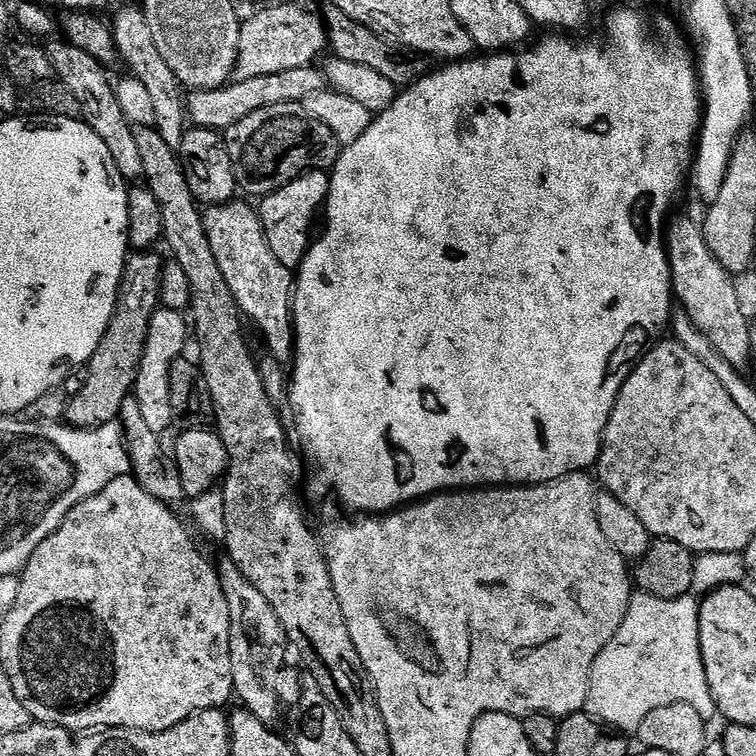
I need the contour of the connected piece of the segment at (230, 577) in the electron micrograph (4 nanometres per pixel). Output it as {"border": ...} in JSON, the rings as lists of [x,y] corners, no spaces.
{"border":[[[221,559],[222,562],[215,565],[217,574],[220,575],[222,590],[225,594],[227,605],[230,608],[230,661],[233,666],[235,699],[241,700],[243,707],[250,713],[254,714],[254,718],[258,718],[262,723],[269,726],[276,726],[280,720],[280,715],[283,714],[284,708],[292,708],[300,700],[300,668],[302,664],[301,657],[298,655],[294,645],[288,641],[286,630],[282,626],[282,622],[278,622],[278,614],[274,614],[274,609],[271,608],[270,602],[266,602],[266,598],[261,592],[256,589],[250,582],[250,578],[246,578],[246,574],[242,574],[242,570],[238,570],[238,566],[230,559]]]}

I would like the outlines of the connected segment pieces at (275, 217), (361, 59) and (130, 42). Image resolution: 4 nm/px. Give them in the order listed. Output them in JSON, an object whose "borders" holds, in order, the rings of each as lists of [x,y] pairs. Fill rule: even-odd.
{"borders":[[[[307,172],[259,201],[258,211],[266,242],[270,242],[270,250],[274,250],[274,255],[278,262],[282,262],[282,266],[296,270],[304,261],[304,255],[314,240],[312,223],[316,220],[316,211],[325,207],[328,198],[329,179],[328,172]]],[[[328,2],[322,11],[325,28],[328,29],[328,48],[331,55],[342,62],[355,62],[357,66],[366,66],[382,74],[382,78],[390,78],[397,89],[403,90],[411,84],[417,84],[430,71],[429,57],[420,52],[409,52],[407,48],[393,46],[389,40],[383,40],[374,30],[354,22],[350,14],[346,14],[334,2]]],[[[143,7],[124,8],[113,20],[110,20],[112,37],[116,43],[119,59],[129,68],[131,75],[150,93],[154,102],[155,129],[158,135],[170,145],[179,149],[186,131],[186,100],[182,95],[182,85],[179,78],[166,66],[166,58],[162,58],[158,46],[154,43],[154,34],[150,34],[150,22],[146,22]]]]}

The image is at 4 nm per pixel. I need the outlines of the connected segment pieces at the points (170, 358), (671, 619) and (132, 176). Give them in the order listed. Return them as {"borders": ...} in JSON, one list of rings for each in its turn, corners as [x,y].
{"borders":[[[[163,306],[156,309],[150,324],[146,350],[142,354],[142,366],[138,370],[134,395],[138,406],[142,406],[143,420],[150,425],[150,430],[161,434],[167,433],[167,428],[174,424],[170,404],[170,368],[185,355],[184,343],[188,336],[190,340],[190,324],[185,313]]],[[[637,591],[626,610],[626,618],[618,634],[614,634],[612,641],[604,647],[602,654],[598,654],[594,662],[592,687],[588,689],[586,711],[588,715],[595,716],[609,729],[629,734],[628,732],[635,733],[639,729],[646,714],[671,704],[694,706],[694,710],[702,714],[705,722],[712,722],[712,719],[717,719],[718,716],[716,703],[710,694],[710,686],[706,682],[706,670],[702,662],[700,600],[692,594],[667,600]]],[[[53,39],[51,41],[53,44],[47,45],[46,48],[55,79],[65,84],[70,90],[70,94],[74,94],[74,98],[78,98],[78,106],[84,123],[92,127],[94,134],[98,134],[98,138],[102,138],[102,142],[106,142],[110,154],[114,157],[114,166],[118,166],[125,181],[139,181],[143,177],[144,171],[142,170],[142,157],[139,154],[138,146],[134,143],[132,133],[134,126],[128,121],[126,114],[122,114],[122,106],[118,106],[116,85],[113,77],[108,77],[109,69],[100,64],[98,58],[86,54],[86,50],[78,50],[78,46],[68,43],[67,39],[59,39]]]]}

